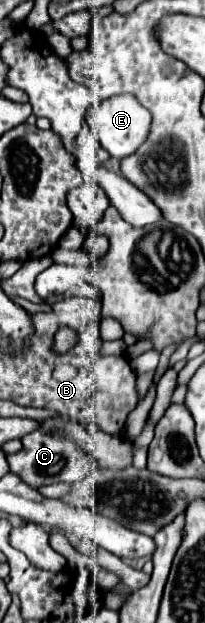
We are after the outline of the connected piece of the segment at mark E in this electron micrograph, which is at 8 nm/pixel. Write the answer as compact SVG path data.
M117 94L111 96L107 100L103 100L97 108L97 126L99 126L99 140L101 146L117 160L133 154L141 142L145 142L145 134L149 130L149 122L151 122L151 114L137 102L137 98L133 98L133 94Z

